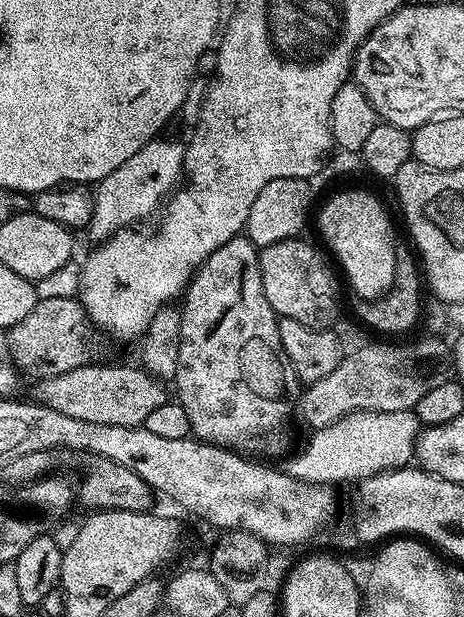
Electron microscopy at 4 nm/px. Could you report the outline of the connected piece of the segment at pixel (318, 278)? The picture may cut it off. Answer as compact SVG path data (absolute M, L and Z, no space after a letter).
M305 237L284 239L270 247L260 248L257 267L261 271L263 293L273 312L281 319L299 321L316 331L332 328L341 303L337 300L337 287L333 275L321 255Z

